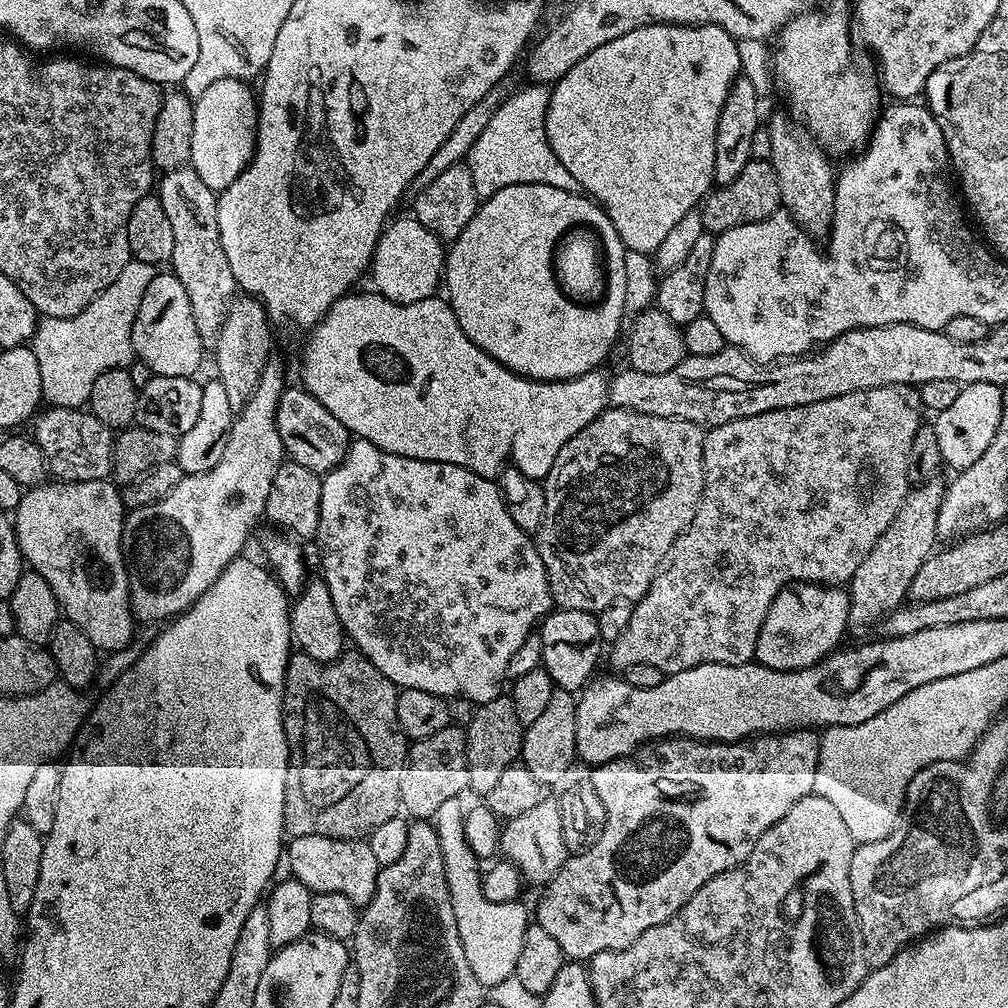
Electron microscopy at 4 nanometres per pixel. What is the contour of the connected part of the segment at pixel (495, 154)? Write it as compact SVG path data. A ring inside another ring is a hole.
M533 83L527 87L521 87L502 102L470 150L466 163L470 178L474 178L477 197L487 198L506 186L519 184L549 184L558 186L558 190L580 192L580 184L574 179L574 174L570 174L570 170L558 162L546 138L549 89Z

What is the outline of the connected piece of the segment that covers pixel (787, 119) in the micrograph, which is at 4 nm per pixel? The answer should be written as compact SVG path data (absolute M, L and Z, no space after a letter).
M783 115L774 117L766 124L773 151L771 162L774 174L778 174L778 190L783 211L787 212L793 222L804 229L810 237L827 237L832 230L832 219L836 209L834 206L836 176L834 168L832 172L833 161L791 115Z

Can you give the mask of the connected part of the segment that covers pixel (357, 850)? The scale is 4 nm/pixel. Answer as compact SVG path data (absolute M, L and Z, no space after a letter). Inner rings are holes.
M294 836L286 844L286 864L295 879L300 880L309 888L312 893L333 892L334 894L344 894L358 906L367 906L372 901L372 896L376 892L378 874L382 865L378 858L374 858L374 850L367 839L362 840L339 840L338 838L326 838L325 836Z

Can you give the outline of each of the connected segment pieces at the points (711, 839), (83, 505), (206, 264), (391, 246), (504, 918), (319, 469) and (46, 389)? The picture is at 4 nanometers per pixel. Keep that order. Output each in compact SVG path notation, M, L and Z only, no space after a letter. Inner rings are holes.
M798 728L790 732L735 740L732 744L687 738L665 738L653 743L647 750L637 751L634 758L611 760L605 764L595 765L591 769L590 786L598 794L598 798L602 798L602 806L606 809L606 824L603 826L598 842L588 851L569 855L558 874L545 885L543 889L545 892L538 902L536 912L534 908L535 921L558 942L565 957L574 962L586 962L599 953L625 949L652 926L668 921L710 878L716 877L718 873L724 873L727 868L737 868L739 864L743 864L754 850L754 846L758 846L758 838L762 838L762 834L766 834L766 830L770 830L774 822L783 818L786 810L794 806L794 802L813 795L816 791L814 778L818 770L819 757L820 736L807 728Z
M108 478L102 480L66 480L63 482L52 482L56 484L48 483L41 482L29 487L25 491L23 498L18 502L14 513L16 540L23 556L23 563L31 571L36 572L42 578L46 578L46 586L50 586L50 590L54 590L54 598L60 604L61 613L63 613L67 620L74 622L74 626L78 626L78 630L82 630L82 634L86 634L86 638L90 638L90 642L97 650L107 654L127 648L133 643L132 624L134 625L134 617L132 615L132 607L130 606L130 598L128 597L128 572L124 569L124 549L120 547L126 515L126 509L120 497L120 488Z
M191 166L169 168L161 176L164 177L161 180L159 177L158 195L162 210L166 210L174 230L170 272L186 289L186 298L190 298L190 310L194 314L201 341L213 342L219 336L220 324L238 290L218 234L218 196L210 186L206 186L206 182L202 182L202 178L198 178Z
M411 215L395 220L385 227L372 255L370 277L376 283L375 291L399 304L413 304L437 295L446 263L445 245Z
M455 796L450 798L450 802L438 806L434 823L442 845L450 906L454 906L454 918L458 918L458 934L462 938L462 950L466 950L466 962L470 962L474 978L490 990L498 986L498 982L506 982L506 978L515 976L522 942L530 923L530 912L517 906L490 902L490 898L486 898L482 861L476 857L474 850L470 850L470 842L466 842L464 802L461 797Z
M285 387L276 411L278 434L282 437L284 455L287 459L298 462L298 466L306 466L306 470L323 474L334 470L344 462L348 454L350 433L318 398L314 398L303 387Z
M131 259L126 266L122 266L122 274L102 290L76 316L58 318L50 316L41 319L32 335L30 347L34 358L38 358L38 371L42 373L42 394L44 400L53 408L83 409L89 403L94 382L103 371L111 368L129 367L134 360L132 350L132 327L138 314L138 306L142 306L142 298L146 294L146 286L150 279L149 265L139 264Z

